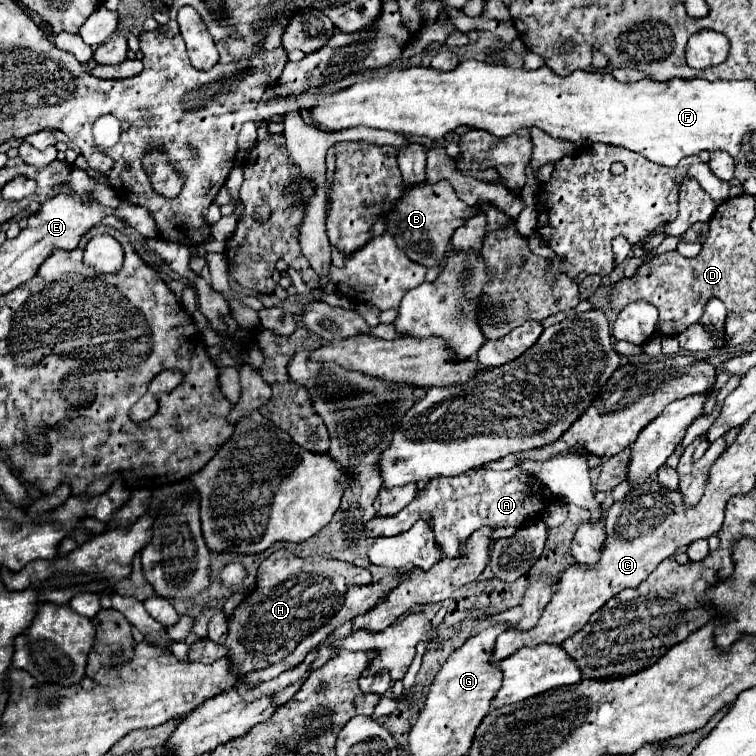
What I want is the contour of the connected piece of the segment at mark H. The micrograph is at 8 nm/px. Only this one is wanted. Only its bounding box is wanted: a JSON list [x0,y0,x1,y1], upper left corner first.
[187,550,371,678]

